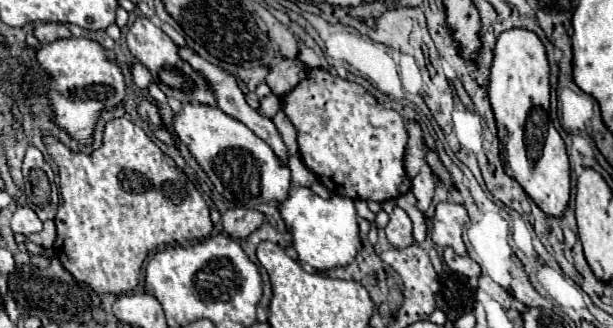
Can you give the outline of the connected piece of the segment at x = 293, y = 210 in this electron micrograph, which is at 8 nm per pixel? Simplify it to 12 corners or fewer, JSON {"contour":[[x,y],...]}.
{"contour":[[290,187],[280,215],[316,271],[362,247],[354,201]]}

